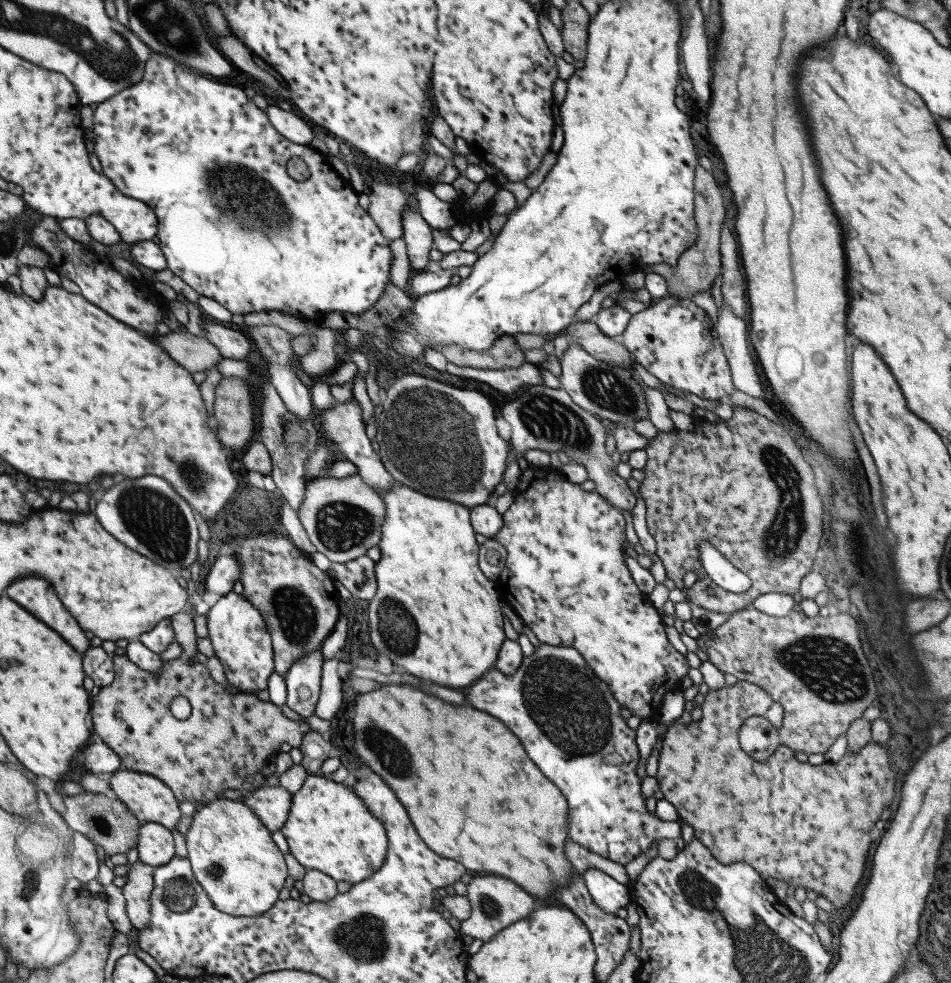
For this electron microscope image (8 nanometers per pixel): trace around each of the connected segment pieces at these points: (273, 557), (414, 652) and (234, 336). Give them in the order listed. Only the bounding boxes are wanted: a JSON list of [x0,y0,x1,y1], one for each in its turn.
[[231,534,339,680],[369,482,507,690],[205,322,255,360]]

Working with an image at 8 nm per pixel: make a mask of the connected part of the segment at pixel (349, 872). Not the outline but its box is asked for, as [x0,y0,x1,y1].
[281,776,387,886]

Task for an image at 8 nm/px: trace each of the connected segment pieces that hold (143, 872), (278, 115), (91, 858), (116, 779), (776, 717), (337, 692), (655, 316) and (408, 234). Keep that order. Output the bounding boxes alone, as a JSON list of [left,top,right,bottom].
[[121,862,153,930],[265,106,315,146],[69,832,99,884],[109,768,183,830],[655,682,895,906],[315,650,347,720],[621,298,731,400],[401,208,435,272]]

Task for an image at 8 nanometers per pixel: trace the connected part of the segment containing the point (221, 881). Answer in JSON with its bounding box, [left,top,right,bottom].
[185,796,289,916]

